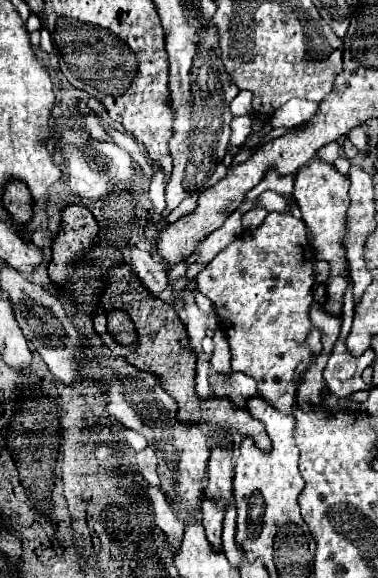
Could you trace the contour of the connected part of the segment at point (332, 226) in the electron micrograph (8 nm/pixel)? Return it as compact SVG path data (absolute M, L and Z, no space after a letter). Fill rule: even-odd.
M309 161L305 167L299 169L295 175L295 191L293 197L303 213L303 221L307 229L313 233L311 247L315 249L317 259L323 259L331 265L331 275L329 275L329 301L327 301L327 311L329 313L341 313L341 301L345 293L345 285L349 283L349 265L345 259L345 247L343 247L343 235L345 235L345 213L349 209L349 179L341 173L335 171L333 165L323 163L323 161Z

